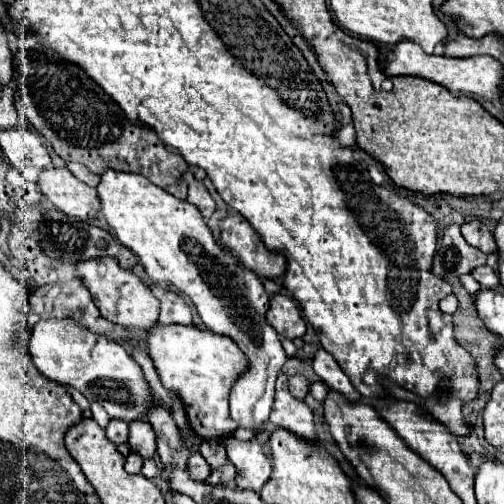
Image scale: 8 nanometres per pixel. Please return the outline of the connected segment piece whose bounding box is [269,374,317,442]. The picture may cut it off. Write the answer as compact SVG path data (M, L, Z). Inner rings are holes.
M281 374L279 380L277 380L275 404L273 404L269 420L271 420L271 424L275 428L285 428L291 434L295 434L297 438L303 438L307 442L317 442L317 432L315 432L315 424L313 424L313 412L305 402L293 398L289 394L285 374Z

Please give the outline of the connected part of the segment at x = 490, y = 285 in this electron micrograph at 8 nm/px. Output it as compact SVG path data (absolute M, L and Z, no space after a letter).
M479 266L471 272L471 276L481 284L483 290L497 290L499 288L499 276L489 266Z

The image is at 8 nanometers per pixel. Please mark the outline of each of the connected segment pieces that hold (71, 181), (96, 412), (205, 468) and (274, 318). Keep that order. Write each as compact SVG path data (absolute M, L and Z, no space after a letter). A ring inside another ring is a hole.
M49 168L39 176L41 192L67 216L93 220L99 214L97 190L79 182L67 168Z
M97 402L91 404L91 414L93 414L93 420L95 420L101 428L105 428L105 426L109 424L109 420L111 420L111 416L105 412L105 408L103 408L101 404L97 404Z
M193 452L189 456L189 476L195 480L207 480L209 474L211 474L211 466L207 464L207 460L199 452Z
M279 292L271 298L271 306L267 310L267 322L285 338L295 340L307 334L307 322L299 312L293 298L285 292Z

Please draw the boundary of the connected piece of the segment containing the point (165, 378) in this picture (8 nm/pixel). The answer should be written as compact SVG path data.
M157 324L149 330L147 344L149 356L163 386L173 390L185 404L187 420L193 432L203 440L233 434L237 428L229 414L229 390L235 380L247 370L247 358L243 356L239 346L229 336L179 324Z

